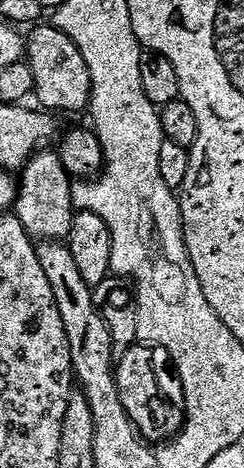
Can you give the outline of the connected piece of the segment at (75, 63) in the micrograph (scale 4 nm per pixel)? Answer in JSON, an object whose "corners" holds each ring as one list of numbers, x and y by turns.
{"corners":[[39,23,26,34,25,60,33,71,35,84,34,100,40,101,44,110,52,114,79,113,88,108,91,103,91,76,89,63,85,63,85,55,53,23]]}

